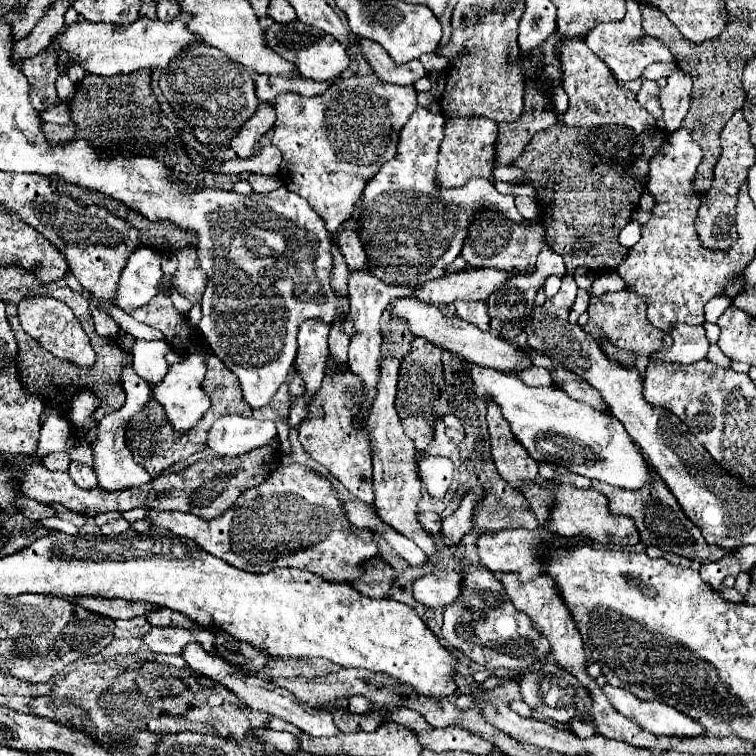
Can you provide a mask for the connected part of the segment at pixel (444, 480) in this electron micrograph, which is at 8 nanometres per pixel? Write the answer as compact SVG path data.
M418 457L416 469L434 499L442 499L454 479L454 463L448 457Z

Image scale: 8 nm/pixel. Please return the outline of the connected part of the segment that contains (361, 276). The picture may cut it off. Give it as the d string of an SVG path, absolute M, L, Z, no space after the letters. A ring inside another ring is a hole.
M350 273L348 279L348 289L350 289L350 317L354 323L354 333L350 337L350 351L348 351L348 365L350 369L362 377L364 381L364 403L362 411L366 415L368 407L372 405L372 399L376 395L376 381L378 381L378 371L380 371L380 347L382 347L382 331L380 331L380 317L382 313L400 297L413 295L416 287L386 285L378 277L370 273Z

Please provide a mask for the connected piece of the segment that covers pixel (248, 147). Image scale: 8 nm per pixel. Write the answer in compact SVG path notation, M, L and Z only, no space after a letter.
M260 103L256 113L230 139L230 147L238 153L238 157L254 155L260 149L260 137L274 125L274 119L274 107L270 103Z

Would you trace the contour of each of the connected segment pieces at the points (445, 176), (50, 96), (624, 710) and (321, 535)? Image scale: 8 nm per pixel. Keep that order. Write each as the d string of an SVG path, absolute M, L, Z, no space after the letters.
M446 117L444 123L444 139L440 143L438 153L438 169L436 181L444 187L464 185L472 175L480 175L490 179L494 165L494 143L498 135L498 125L488 117Z
M52 49L40 51L36 57L28 57L20 61L20 69L30 83L30 103L36 111L48 109L56 99L54 81L58 77L56 53Z
M609 684L604 685L602 690L619 713L636 721L642 729L654 735L698 737L704 733L704 729L700 729L696 721L684 717L680 711L670 709L668 705L660 705L656 701L654 703L640 701L632 697L632 693L628 693L626 689L612 687Z
M302 463L278 465L270 473L268 481L264 481L258 487L246 489L234 501L234 505L216 519L208 521L198 515L180 511L148 511L148 517L154 525L170 529L174 535L188 537L214 557L250 573L268 573L276 567L290 567L320 573L320 577L328 577L330 581L354 581L364 575L364 563L380 553L372 531L354 527L348 521L348 515L342 507L342 499L338 497L338 491L330 483L330 479L318 475Z

